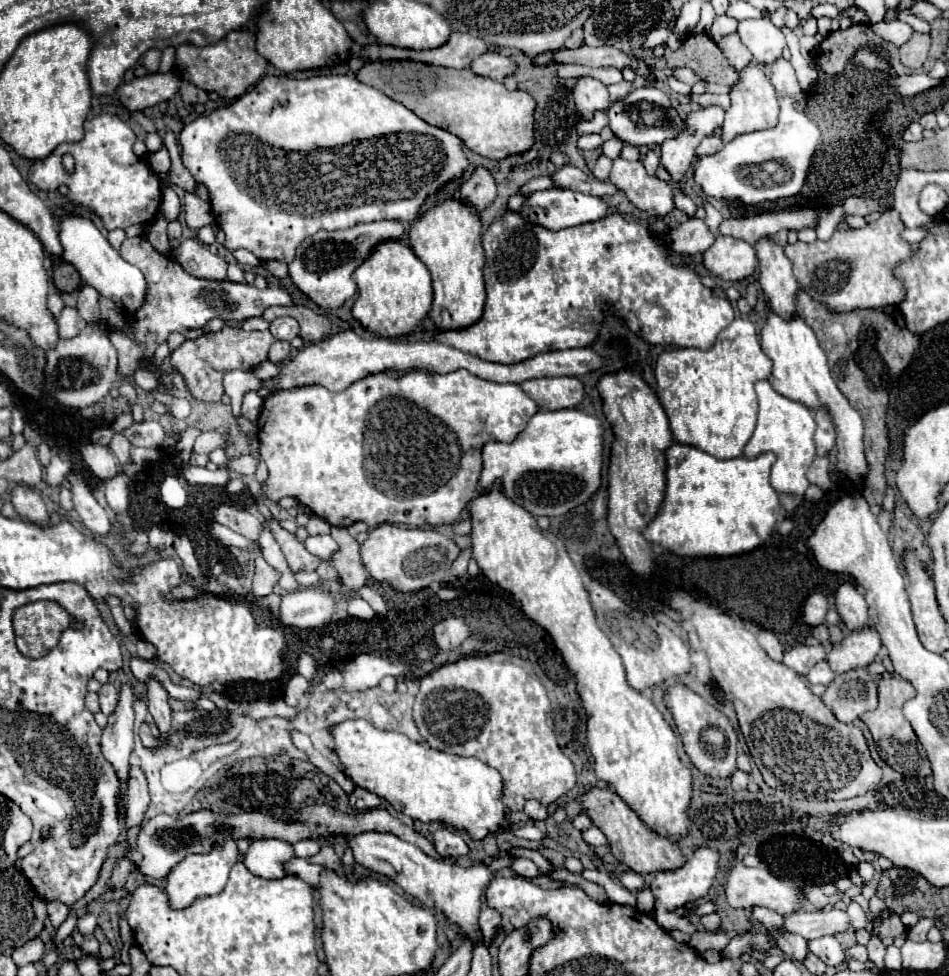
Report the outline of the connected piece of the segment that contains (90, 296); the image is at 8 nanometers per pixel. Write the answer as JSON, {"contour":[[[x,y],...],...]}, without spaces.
{"contour":[[[82,286],[78,292],[78,312],[86,322],[98,322],[100,320],[100,308],[98,308],[100,294],[92,286]]]}

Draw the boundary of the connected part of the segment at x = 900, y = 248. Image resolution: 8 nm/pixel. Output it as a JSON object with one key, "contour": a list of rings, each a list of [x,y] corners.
{"contour":[[[886,210],[874,222],[860,230],[836,230],[826,242],[786,244],[784,254],[794,266],[800,290],[812,300],[822,302],[832,312],[850,312],[856,308],[896,306],[904,300],[904,286],[894,278],[894,268],[906,260],[914,248],[900,238],[904,224],[898,212]]]}

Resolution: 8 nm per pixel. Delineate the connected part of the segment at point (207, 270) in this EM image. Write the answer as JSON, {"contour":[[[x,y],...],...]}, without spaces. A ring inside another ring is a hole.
{"contour":[[[186,238],[174,248],[174,260],[192,276],[208,278],[208,280],[226,280],[228,264],[212,254],[204,244],[196,238]]]}

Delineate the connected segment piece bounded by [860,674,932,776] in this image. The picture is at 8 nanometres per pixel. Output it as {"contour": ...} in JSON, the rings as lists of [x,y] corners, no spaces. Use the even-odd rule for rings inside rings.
{"contour":[[[892,674],[888,678],[880,678],[878,680],[878,708],[872,712],[864,712],[860,718],[870,728],[876,748],[878,748],[878,754],[886,764],[890,764],[896,772],[902,772],[902,774],[930,776],[932,774],[930,762],[928,762],[924,750],[920,752],[920,742],[918,742],[910,722],[902,714],[902,704],[906,700],[910,700],[912,696],[916,696],[916,690],[908,680],[904,680],[896,674]]]}

